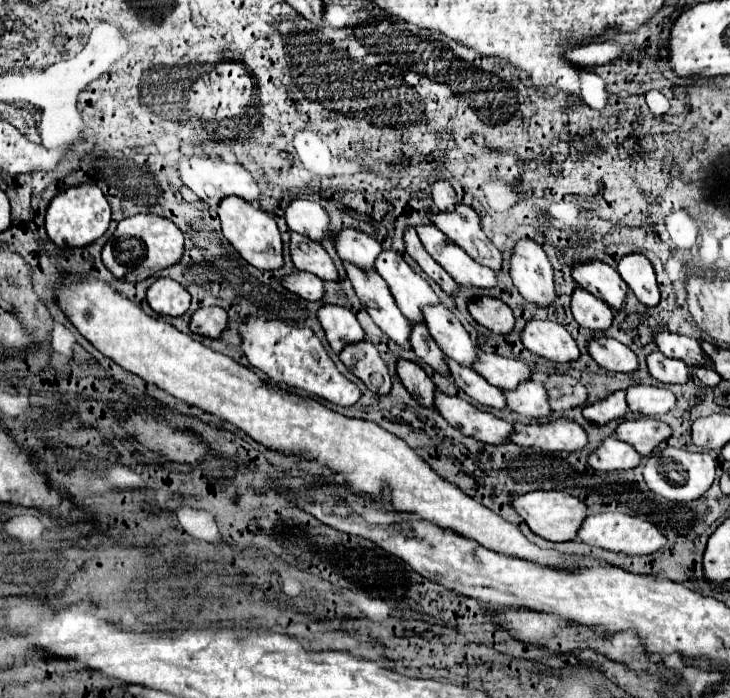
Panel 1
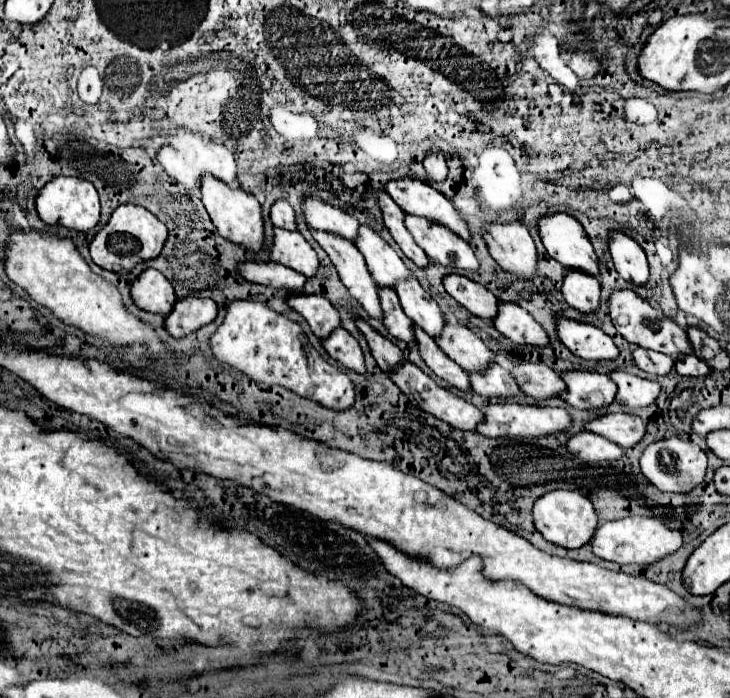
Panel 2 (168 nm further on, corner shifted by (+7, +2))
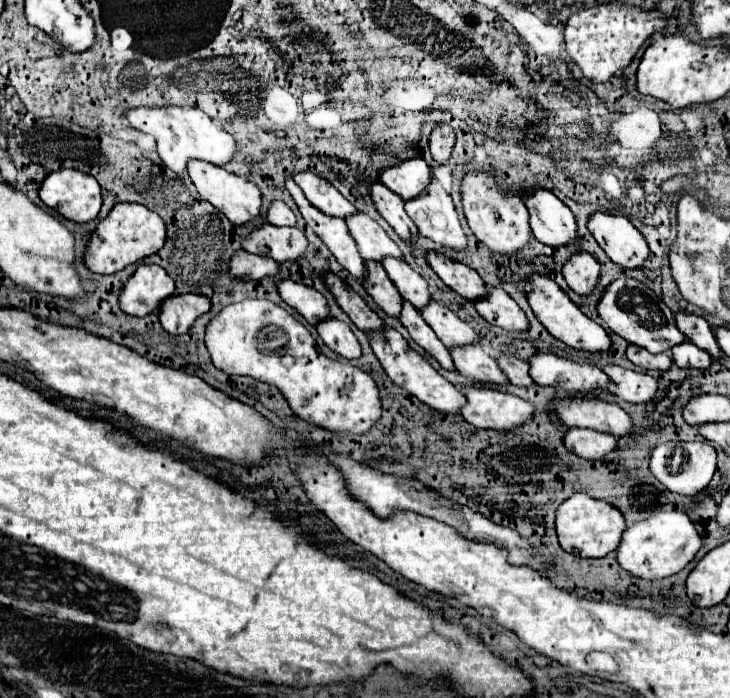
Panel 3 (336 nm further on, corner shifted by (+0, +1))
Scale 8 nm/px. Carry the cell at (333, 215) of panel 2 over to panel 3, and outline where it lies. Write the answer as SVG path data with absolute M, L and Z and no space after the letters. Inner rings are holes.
M312 172L294 174L294 182L300 186L308 202L324 214L330 214L336 218L348 218L354 212L358 212L330 182L314 176Z

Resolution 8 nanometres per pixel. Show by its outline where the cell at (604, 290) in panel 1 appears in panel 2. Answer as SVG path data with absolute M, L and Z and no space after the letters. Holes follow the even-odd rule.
M545 213L537 219L537 233L547 253L561 265L599 277L597 255L575 217L567 213Z

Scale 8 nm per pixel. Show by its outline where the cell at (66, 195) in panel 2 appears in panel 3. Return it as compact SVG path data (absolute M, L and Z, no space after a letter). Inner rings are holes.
M58 170L48 174L40 186L40 200L78 224L96 220L102 206L98 182L90 178L90 174L78 170Z

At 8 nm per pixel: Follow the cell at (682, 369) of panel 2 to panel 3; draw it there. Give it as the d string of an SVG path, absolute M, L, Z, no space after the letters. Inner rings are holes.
M686 342L686 346L676 346L674 352L672 352L672 358L674 358L674 364L680 366L680 368L706 370L712 364L710 354L706 354L704 350L700 350L692 342Z

